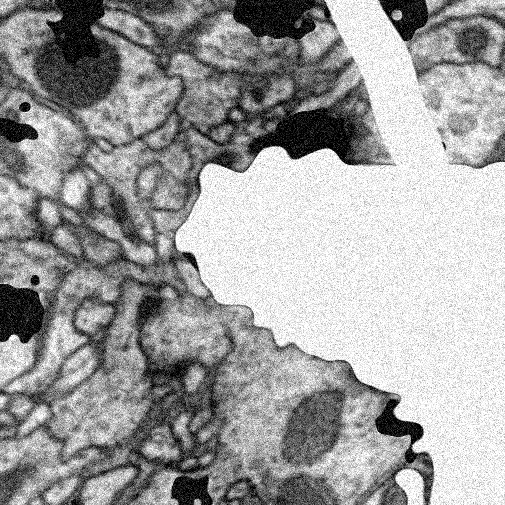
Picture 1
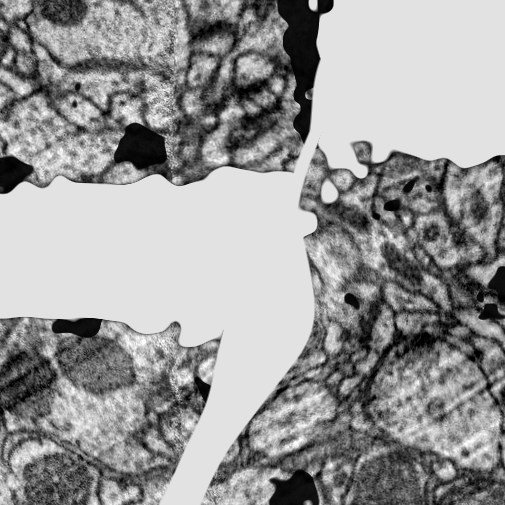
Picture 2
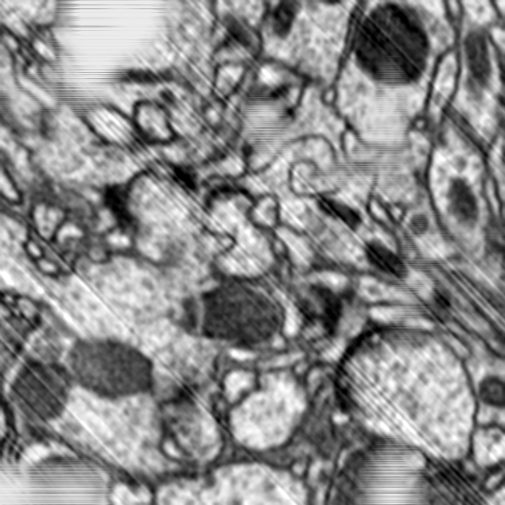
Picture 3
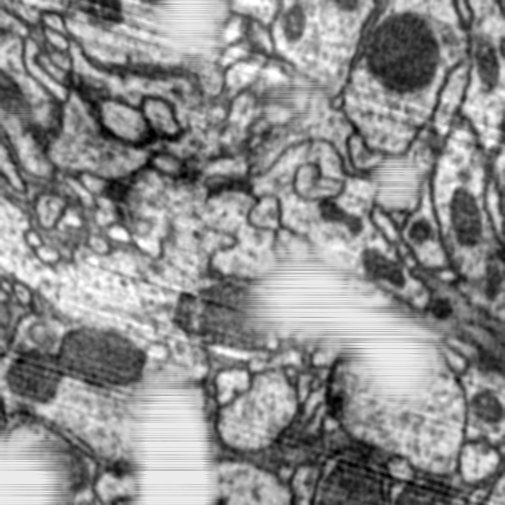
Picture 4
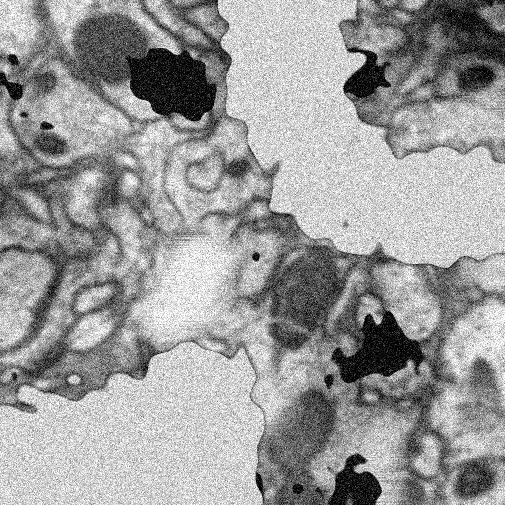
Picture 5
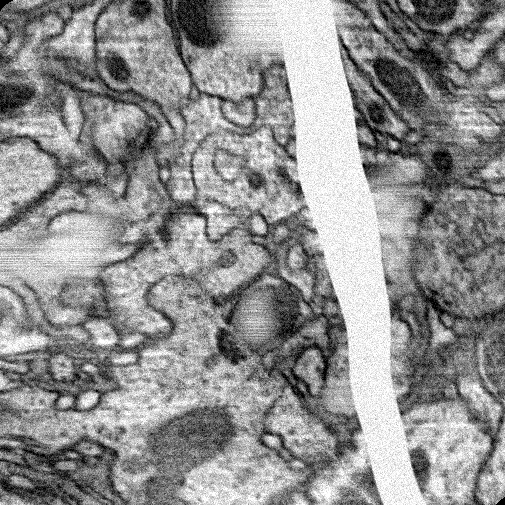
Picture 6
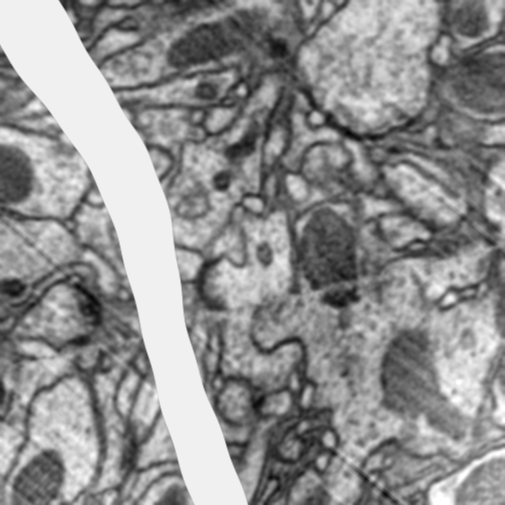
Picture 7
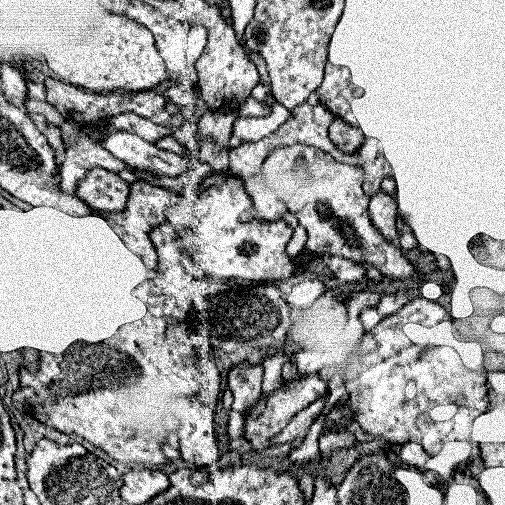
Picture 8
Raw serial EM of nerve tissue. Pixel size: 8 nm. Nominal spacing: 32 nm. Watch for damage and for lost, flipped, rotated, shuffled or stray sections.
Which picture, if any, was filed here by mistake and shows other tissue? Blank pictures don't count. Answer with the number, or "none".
none

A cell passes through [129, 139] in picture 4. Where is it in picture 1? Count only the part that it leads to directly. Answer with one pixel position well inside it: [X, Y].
[77, 367]

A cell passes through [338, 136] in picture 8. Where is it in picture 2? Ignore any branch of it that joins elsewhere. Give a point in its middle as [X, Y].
[362, 153]

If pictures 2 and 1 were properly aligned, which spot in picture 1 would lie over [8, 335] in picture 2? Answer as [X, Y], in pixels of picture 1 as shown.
[263, 504]

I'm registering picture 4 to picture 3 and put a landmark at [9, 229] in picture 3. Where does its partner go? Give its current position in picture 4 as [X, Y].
[11, 215]

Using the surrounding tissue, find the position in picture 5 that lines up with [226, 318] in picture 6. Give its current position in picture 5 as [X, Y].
[271, 312]

